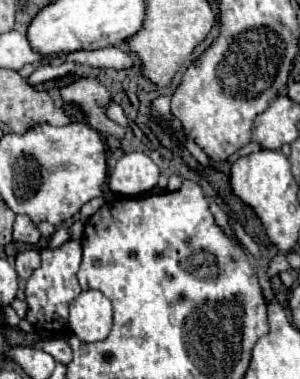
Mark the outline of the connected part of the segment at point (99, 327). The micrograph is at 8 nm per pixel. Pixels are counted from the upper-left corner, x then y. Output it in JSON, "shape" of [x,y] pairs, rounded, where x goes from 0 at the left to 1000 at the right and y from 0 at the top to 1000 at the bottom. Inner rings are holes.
{"shape":[[[273,770],[233,802],[233,871],[273,902],[333,902],[373,871],[373,802],[327,770]]]}

